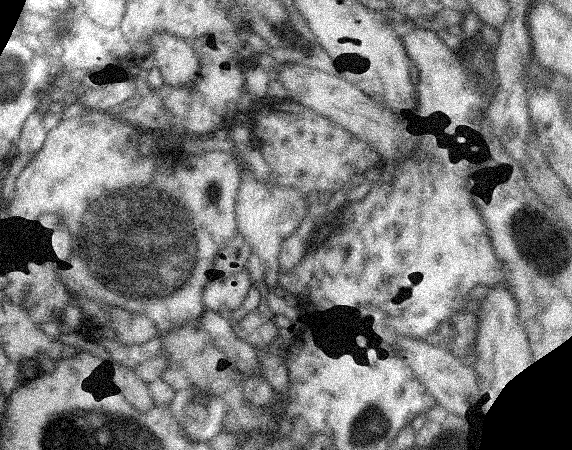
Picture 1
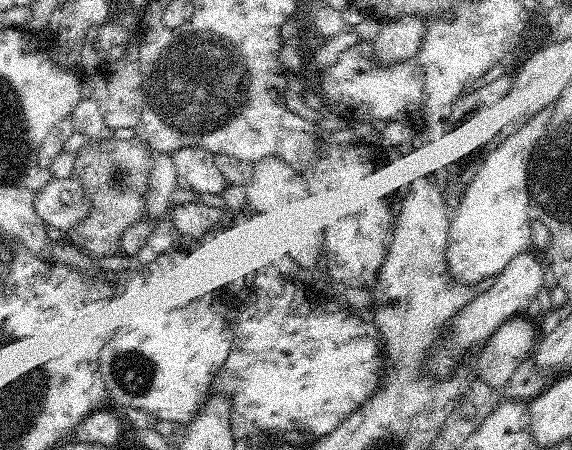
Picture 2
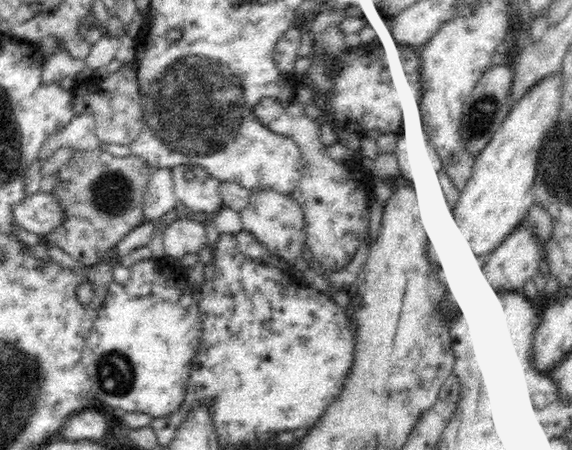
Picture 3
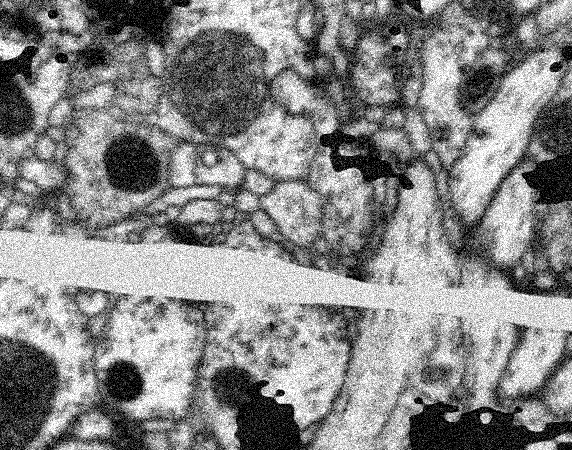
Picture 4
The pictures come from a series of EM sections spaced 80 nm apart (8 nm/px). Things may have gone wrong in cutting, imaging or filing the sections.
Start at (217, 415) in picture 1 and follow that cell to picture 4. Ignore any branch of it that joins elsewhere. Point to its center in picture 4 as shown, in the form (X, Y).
(51, 176)

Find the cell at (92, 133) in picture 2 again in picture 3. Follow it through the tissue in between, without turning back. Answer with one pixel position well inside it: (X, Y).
(80, 132)

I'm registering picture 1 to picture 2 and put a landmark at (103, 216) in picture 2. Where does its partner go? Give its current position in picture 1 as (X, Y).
(222, 396)

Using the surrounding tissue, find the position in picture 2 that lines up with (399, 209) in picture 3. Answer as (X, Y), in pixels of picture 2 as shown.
(418, 212)

